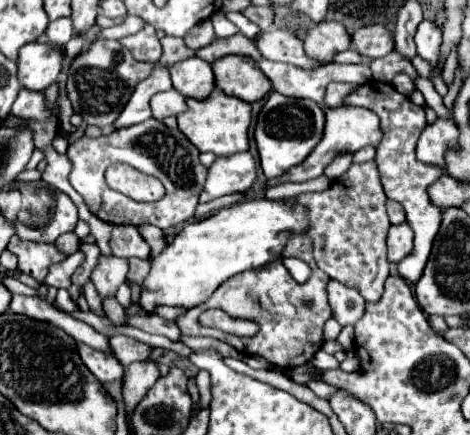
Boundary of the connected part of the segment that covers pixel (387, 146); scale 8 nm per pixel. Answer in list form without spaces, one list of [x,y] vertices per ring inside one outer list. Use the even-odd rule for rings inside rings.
[[[375,80],[361,84],[357,90],[353,90],[351,94],[347,94],[343,98],[345,106],[365,106],[369,110],[373,110],[379,118],[381,118],[381,128],[383,128],[383,140],[377,148],[377,156],[375,156],[375,164],[381,176],[381,184],[385,188],[385,194],[391,200],[399,200],[407,212],[407,222],[415,232],[415,246],[413,250],[399,262],[399,276],[405,278],[407,282],[417,282],[419,276],[423,274],[423,268],[427,264],[431,246],[433,246],[433,238],[439,232],[439,224],[441,224],[441,208],[433,206],[429,196],[427,196],[427,188],[443,176],[443,170],[439,166],[429,166],[417,160],[415,156],[415,146],[417,146],[417,138],[421,128],[427,124],[425,120],[425,110],[417,104],[413,104],[407,96],[395,92],[395,88],[391,88],[391,84],[379,84]]]

